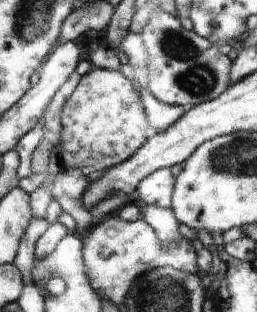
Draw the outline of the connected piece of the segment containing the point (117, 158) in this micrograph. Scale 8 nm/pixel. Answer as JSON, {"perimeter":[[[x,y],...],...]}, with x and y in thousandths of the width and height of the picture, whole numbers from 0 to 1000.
{"perimeter":[[[366,218],[319,244],[237,365],[241,538],[304,538],[327,564],[498,516],[588,433],[545,301],[475,231]]]}

